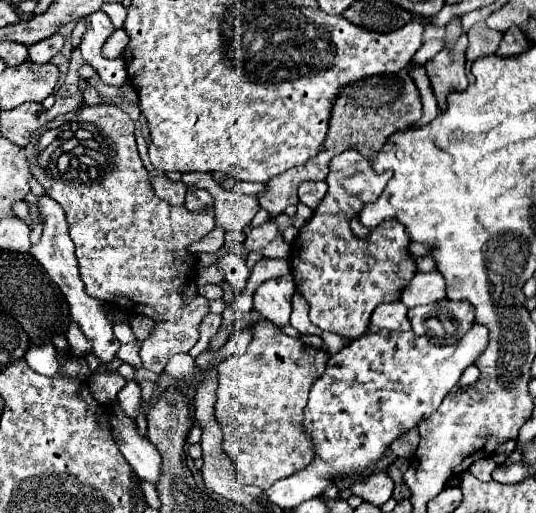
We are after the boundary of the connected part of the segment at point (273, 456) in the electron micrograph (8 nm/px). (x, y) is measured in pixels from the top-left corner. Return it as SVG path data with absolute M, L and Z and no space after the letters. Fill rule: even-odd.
M263 319L255 325L249 351L243 357L239 355L239 363L226 359L219 364L215 419L223 431L223 451L243 483L267 489L311 461L313 447L303 435L301 413L313 377L323 375L327 359L329 355L323 349L303 345Z

